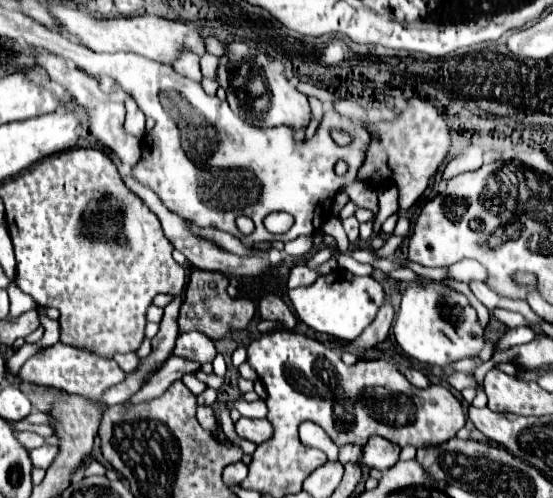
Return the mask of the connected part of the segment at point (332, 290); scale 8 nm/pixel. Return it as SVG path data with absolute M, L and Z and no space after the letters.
M335 268L331 274L317 278L317 282L311 286L289 290L289 298L295 306L297 316L309 328L345 342L355 340L373 322L379 306L383 306L383 302L387 300L383 286L377 280L373 280L371 276L355 276L343 268Z

